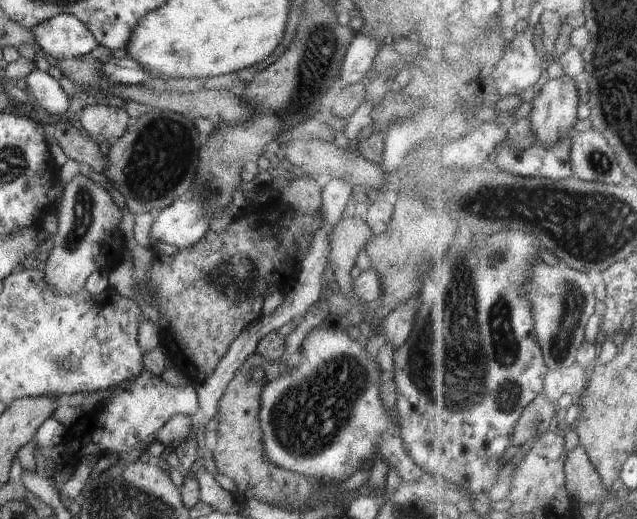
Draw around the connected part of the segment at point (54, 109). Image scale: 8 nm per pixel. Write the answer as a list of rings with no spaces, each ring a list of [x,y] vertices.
[[[34,68],[25,78],[25,86],[32,91],[40,108],[52,116],[68,115],[68,100],[65,92],[57,82],[53,73],[45,73]]]

